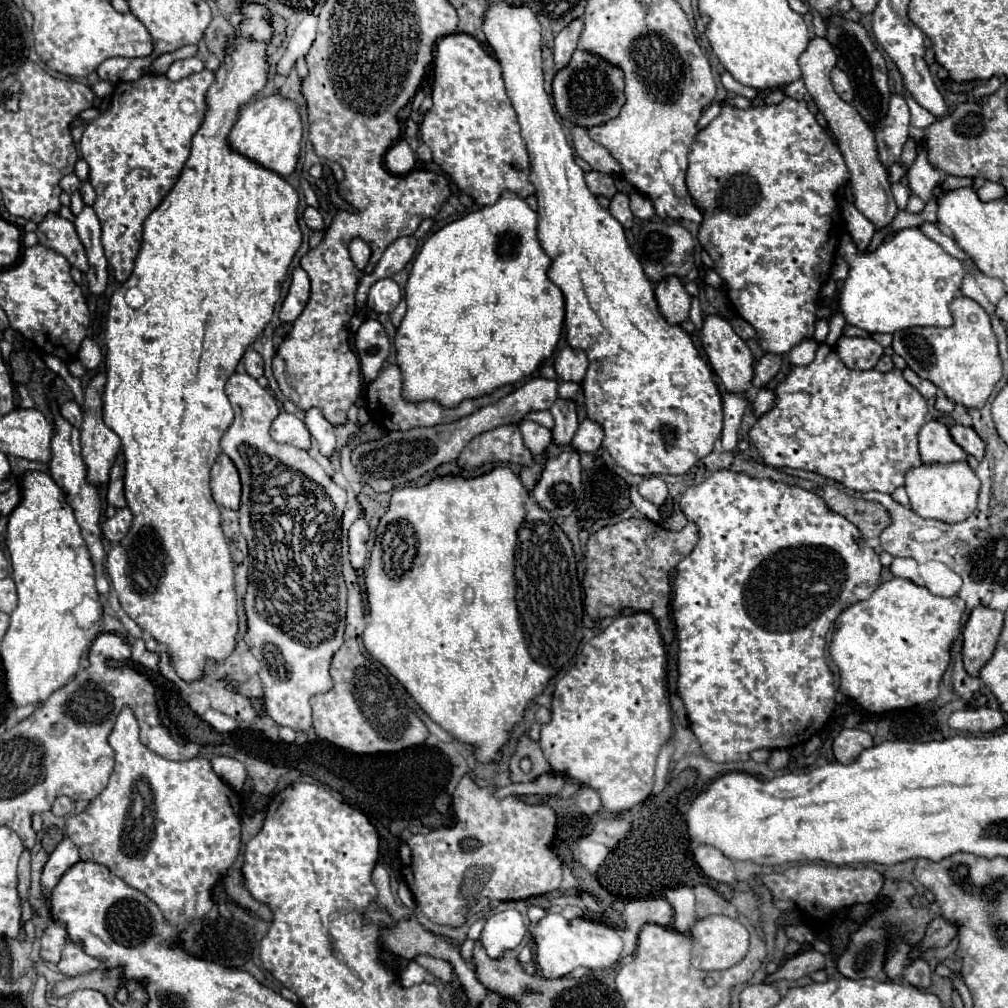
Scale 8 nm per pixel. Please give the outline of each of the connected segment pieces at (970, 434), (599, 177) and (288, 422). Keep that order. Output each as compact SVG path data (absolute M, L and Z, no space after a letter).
M952 426L950 428L950 436L954 438L954 442L958 442L958 446L962 446L962 450L970 456L974 456L976 460L982 460L984 456L984 442L980 440L980 436L966 426Z
M588 172L586 174L586 184L590 188L590 192L594 196L604 196L604 198L612 198L616 194L616 186L614 186L614 178L602 172Z
M280 412L270 428L270 436L276 442L284 442L284 444L292 444L296 448L308 448L310 446L310 432L306 430L304 422L300 422L294 414L288 412Z

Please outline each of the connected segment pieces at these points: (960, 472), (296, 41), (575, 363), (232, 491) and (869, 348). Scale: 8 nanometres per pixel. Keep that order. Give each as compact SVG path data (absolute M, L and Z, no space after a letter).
M954 462L954 464L932 464L932 466L918 466L906 472L906 484L904 484L908 498L910 498L910 508L922 516L922 518L934 518L946 524L956 524L966 518L976 510L978 502L978 490L980 490L980 480L978 476L970 470L966 462Z
M308 14L298 24L294 34L290 36L290 42L288 42L290 48L286 50L286 54L278 62L278 68L276 68L278 74L288 74L290 68L294 66L294 62L310 50L310 46L314 44L314 38L316 38L316 24L318 24L318 18L314 14Z
M564 348L556 362L554 362L554 368L556 368L556 376L558 380L564 380L564 382L576 382L580 384L586 376L586 370L588 370L588 358L582 350L574 350L574 348Z
M220 454L212 466L212 496L222 508L240 508L240 478L238 470L226 454Z
M838 338L836 352L850 370L872 370L882 356L882 346L872 338Z

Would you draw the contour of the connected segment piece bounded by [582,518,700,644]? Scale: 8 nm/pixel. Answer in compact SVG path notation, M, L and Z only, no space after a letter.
M630 518L618 524L604 526L588 538L586 544L586 574L584 574L584 604L594 622L608 616L618 616L618 608L634 608L650 612L660 628L666 644L674 640L674 630L668 616L670 606L670 574L676 564L698 544L698 526L688 522L680 532L668 532L648 518Z

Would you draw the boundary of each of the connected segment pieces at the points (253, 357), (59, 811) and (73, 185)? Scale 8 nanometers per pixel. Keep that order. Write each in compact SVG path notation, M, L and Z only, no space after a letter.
M246 350L244 352L244 358L242 358L242 362L244 362L244 370L252 376L252 378L260 378L264 372L262 372L262 356L258 354L258 352L254 352L254 350Z
M58 796L56 802L52 804L54 816L68 816L72 810L74 810L74 800L70 800L68 796Z
M68 174L66 178L60 180L60 188L68 194L74 194L74 190L80 190L80 180L76 174Z

